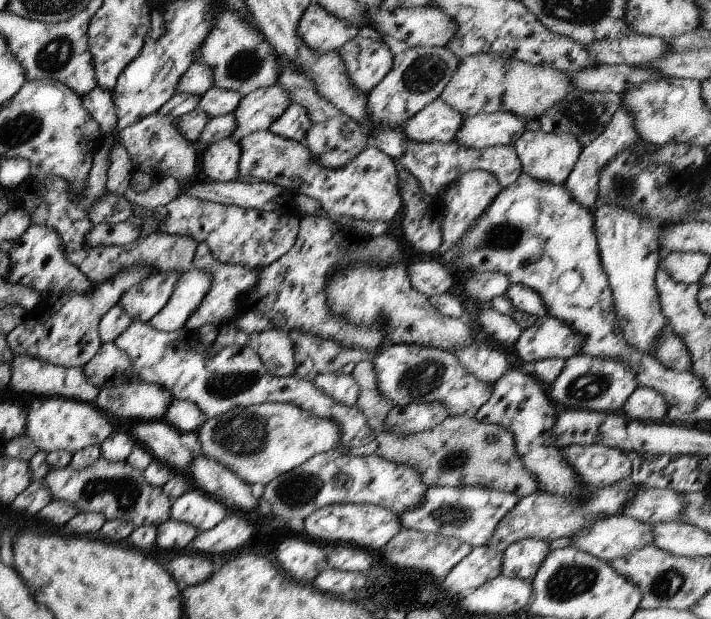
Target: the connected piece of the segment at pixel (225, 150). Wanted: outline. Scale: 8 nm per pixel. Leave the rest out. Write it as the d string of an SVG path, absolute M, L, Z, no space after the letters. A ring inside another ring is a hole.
M230 138L212 142L201 149L201 171L211 182L235 182L238 170L239 145Z

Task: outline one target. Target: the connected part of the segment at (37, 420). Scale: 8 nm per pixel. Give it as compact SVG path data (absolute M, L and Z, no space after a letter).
M42 398L28 408L25 416L25 435L41 452L59 452L67 450L71 454L87 448L87 446L100 446L111 434L112 427L106 419L106 414L94 404L67 400L67 398Z

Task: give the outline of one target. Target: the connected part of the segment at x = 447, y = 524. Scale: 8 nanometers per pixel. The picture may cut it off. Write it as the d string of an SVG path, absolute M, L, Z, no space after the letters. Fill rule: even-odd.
M427 486L423 494L423 502L419 506L411 506L397 514L399 526L415 529L420 533L441 534L441 536L457 538L472 547L480 547L491 538L499 520L509 513L517 504L515 494L489 489L485 486Z

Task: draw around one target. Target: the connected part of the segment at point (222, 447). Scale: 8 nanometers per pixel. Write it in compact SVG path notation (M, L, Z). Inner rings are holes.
M261 403L246 407L235 407L215 418L206 418L205 422L195 430L200 453L215 462L219 462L230 470L239 480L251 487L256 484L267 484L279 474L299 466L305 459L329 450L333 451L339 446L339 426L332 420L315 418L309 412L301 410L298 406L289 403Z

